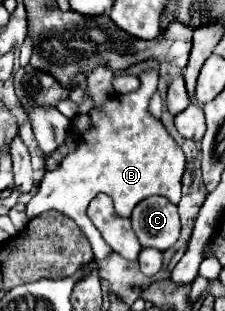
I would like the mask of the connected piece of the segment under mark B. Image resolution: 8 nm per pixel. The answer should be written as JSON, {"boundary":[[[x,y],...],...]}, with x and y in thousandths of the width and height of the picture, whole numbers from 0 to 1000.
{"boundary":[[[649,228],[622,241],[622,286],[596,299],[560,299],[560,305],[507,305],[444,357],[400,357],[409,376],[409,415],[382,421],[347,460],[347,479],[311,498],[284,505],[284,518],[267,524],[267,537],[249,550],[204,550],[204,563],[178,582],[178,608],[169,621],[133,640],[133,653],[116,659],[116,691],[124,704],[196,685],[196,678],[267,678],[293,698],[329,704],[329,717],[364,736],[364,749],[391,762],[409,801],[418,801],[418,826],[427,833],[462,833],[471,820],[489,820],[489,794],[480,781],[462,781],[462,768],[444,768],[444,743],[427,743],[418,723],[400,723],[391,691],[382,691],[382,666],[391,653],[436,627],[436,621],[471,621],[498,633],[516,685],[542,698],[578,698],[596,659],[613,659],[631,640],[667,633],[667,627],[720,627],[738,640],[756,640],[764,653],[800,646],[800,576],[818,556],[818,492],[809,479],[782,466],[782,453],[747,434],[747,421],[729,415],[729,402],[711,389],[693,389],[667,363],[658,363],[658,331],[667,312],[693,299],[693,273],[702,273],[702,228]]]}

